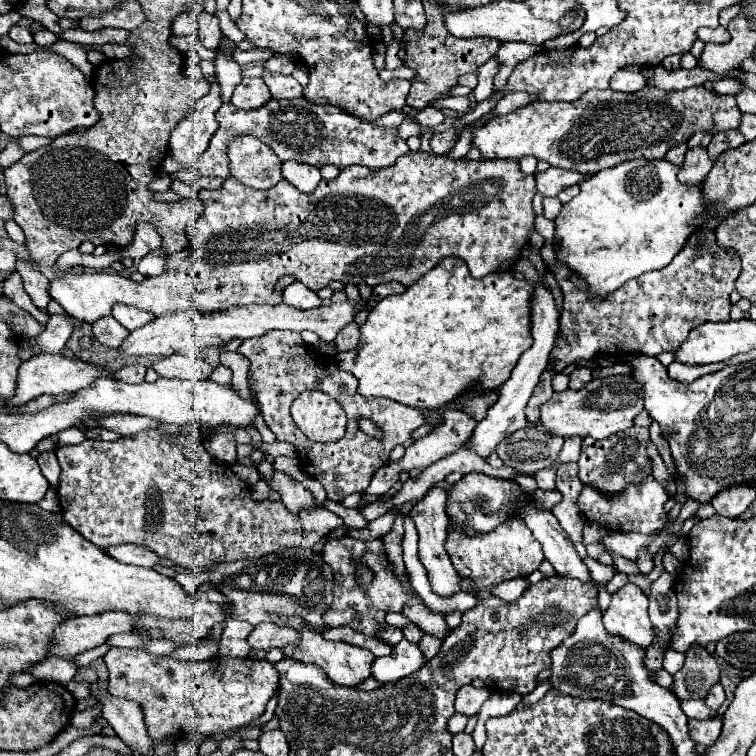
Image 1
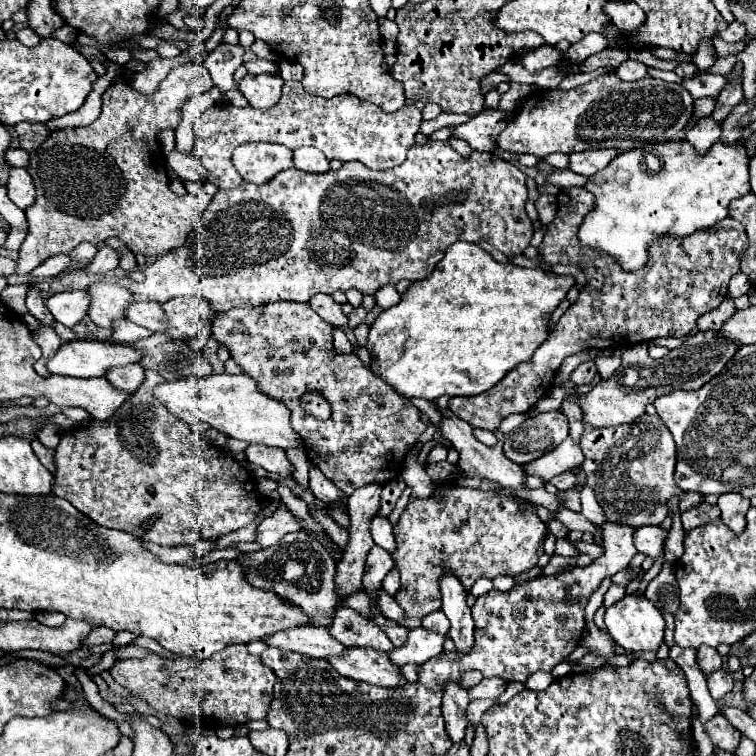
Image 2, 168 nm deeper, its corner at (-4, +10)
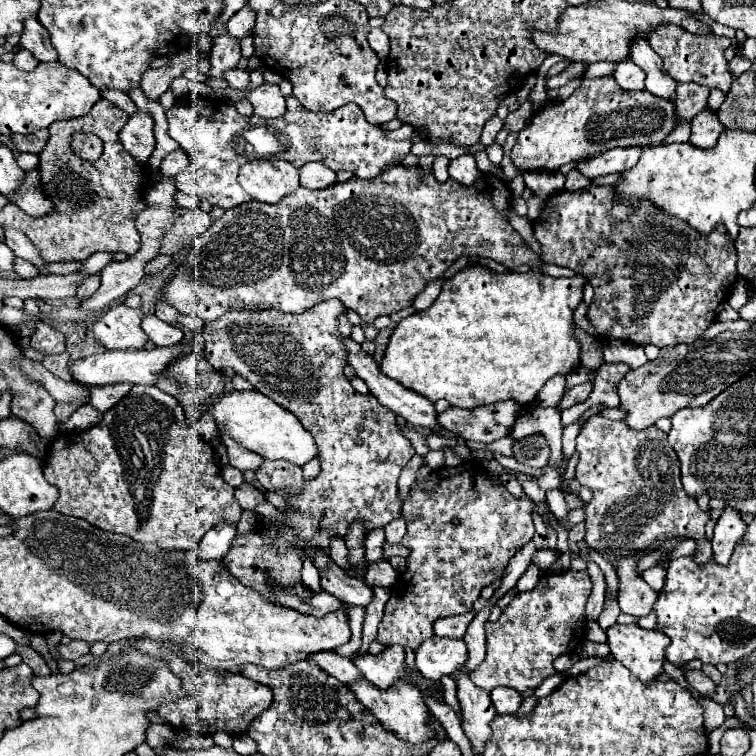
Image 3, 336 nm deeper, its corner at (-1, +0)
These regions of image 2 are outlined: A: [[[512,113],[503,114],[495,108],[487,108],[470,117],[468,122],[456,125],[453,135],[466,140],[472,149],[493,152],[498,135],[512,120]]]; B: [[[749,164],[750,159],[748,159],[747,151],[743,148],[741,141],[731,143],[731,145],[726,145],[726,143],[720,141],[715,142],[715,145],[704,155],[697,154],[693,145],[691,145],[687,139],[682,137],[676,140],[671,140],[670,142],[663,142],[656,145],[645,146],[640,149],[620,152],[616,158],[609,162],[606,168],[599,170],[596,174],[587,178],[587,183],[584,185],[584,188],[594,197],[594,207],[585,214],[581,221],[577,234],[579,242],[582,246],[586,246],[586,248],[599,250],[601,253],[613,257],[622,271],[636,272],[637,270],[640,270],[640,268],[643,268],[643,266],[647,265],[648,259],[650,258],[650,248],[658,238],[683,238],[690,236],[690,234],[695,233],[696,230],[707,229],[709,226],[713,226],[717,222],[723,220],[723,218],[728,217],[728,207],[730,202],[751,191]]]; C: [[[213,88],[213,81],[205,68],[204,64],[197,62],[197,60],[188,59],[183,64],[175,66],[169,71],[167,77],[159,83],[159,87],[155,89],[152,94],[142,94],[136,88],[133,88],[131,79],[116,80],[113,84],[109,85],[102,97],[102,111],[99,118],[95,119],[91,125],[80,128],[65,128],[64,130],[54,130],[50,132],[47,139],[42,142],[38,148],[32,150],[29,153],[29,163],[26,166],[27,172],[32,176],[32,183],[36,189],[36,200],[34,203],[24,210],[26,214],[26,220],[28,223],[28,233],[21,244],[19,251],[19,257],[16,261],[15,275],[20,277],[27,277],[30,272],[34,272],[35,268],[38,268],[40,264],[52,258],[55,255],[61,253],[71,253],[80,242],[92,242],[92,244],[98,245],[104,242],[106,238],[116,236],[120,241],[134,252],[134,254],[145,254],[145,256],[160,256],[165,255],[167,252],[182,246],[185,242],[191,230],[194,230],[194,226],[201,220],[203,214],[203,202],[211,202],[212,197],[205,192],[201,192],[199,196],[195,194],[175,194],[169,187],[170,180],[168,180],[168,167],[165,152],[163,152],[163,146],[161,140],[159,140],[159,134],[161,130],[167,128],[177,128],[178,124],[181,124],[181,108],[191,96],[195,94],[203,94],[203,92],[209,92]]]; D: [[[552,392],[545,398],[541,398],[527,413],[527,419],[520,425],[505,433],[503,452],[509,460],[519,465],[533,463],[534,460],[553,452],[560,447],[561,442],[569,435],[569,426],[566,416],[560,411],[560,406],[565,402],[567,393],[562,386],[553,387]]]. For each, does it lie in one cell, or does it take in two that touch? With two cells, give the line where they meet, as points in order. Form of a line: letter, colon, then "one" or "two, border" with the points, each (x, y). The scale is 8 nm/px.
A: one
B: one
C: one
D: two, border (559, 409), (543, 411), (527, 419)

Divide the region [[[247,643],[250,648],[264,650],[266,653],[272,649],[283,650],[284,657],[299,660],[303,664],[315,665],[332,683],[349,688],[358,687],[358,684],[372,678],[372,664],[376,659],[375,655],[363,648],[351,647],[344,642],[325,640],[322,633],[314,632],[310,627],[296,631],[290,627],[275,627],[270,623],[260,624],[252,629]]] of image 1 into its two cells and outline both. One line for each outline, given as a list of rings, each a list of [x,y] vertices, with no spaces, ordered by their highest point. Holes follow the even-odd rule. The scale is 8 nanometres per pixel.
[[[264,623],[255,626],[247,638],[250,648],[264,650],[266,653],[272,649],[282,651],[285,647],[299,645],[301,633],[290,627],[275,627]]]
[[[310,627],[300,629],[300,633],[301,642],[299,645],[285,647],[283,649],[284,657],[299,660],[303,664],[315,665],[315,667],[320,668],[320,671],[324,672],[328,680],[343,687],[358,687],[358,684],[372,678],[372,664],[374,664],[376,656],[368,650],[351,647],[344,642],[325,640],[322,633],[314,632]]]

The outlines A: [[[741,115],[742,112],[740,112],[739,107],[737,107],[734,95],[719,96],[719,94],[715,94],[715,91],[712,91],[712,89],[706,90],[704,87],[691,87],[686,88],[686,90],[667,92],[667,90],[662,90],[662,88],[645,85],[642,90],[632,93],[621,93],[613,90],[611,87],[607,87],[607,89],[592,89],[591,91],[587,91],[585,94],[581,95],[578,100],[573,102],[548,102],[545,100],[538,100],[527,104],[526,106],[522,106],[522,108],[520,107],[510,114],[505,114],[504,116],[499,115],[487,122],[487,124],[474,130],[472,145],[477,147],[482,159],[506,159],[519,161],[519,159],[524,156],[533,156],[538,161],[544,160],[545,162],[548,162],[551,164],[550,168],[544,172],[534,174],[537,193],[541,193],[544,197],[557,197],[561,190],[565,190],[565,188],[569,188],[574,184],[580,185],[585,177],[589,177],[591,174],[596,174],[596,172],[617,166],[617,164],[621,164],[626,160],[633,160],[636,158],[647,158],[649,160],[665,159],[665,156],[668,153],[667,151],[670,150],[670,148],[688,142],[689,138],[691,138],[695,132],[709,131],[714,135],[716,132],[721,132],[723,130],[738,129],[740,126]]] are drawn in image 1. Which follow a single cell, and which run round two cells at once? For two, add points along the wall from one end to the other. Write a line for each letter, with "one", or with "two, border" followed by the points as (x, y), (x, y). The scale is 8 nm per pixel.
A: two, border (551, 167), (576, 169), (586, 176)

